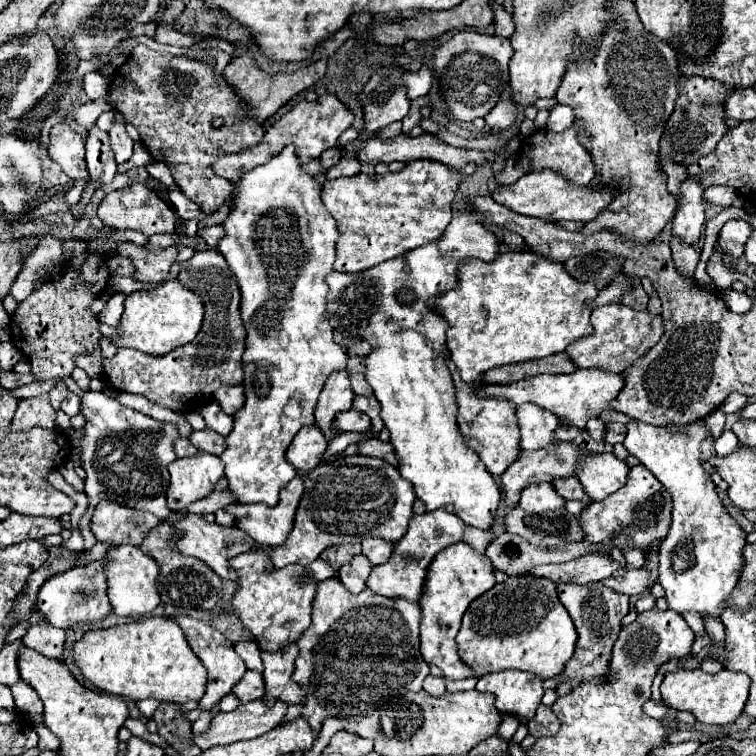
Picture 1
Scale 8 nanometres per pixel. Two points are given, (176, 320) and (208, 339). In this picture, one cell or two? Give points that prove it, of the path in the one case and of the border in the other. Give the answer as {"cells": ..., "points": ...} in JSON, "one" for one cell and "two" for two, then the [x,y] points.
{"cells":"two","points":[[159,356],[170,355],[177,348],[192,343],[202,328],[204,318],[203,301],[193,291],[188,291],[178,281]]}

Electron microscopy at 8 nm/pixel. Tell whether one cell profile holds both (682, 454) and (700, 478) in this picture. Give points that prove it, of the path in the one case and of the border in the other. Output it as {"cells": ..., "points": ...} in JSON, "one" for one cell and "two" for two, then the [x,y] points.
{"cells":"one","points":[[689,481]]}

